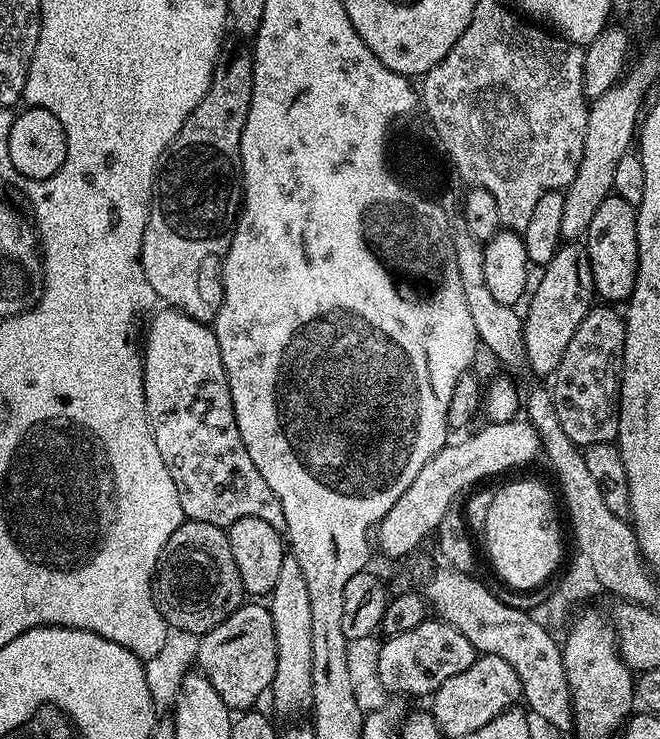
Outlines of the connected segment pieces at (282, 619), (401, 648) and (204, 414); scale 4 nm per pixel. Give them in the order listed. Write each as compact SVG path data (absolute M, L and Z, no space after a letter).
M286 554L282 558L282 567L278 570L278 582L274 582L270 599L266 604L268 613L274 618L274 646L276 647L276 665L274 666L274 678L270 689L270 697L272 696L272 704L284 716L296 716L299 712L307 713L312 707L312 671L314 670L314 661L312 660L312 619L310 619L310 594L306 591L306 577L302 574L302 566L298 566L298 558L294 558L291 554Z
M427 618L414 629L397 636L389 636L383 641L380 653L376 656L376 676L388 692L397 692L400 696L431 697L454 674L462 674L476 661L476 648L466 642L454 626L439 618Z
M165 307L163 311L149 322L148 341L144 348L142 344L144 397L154 443L162 453L166 470L170 470L170 478L174 478L174 486L178 486L178 502L185 517L213 523L225 530L238 522L238 518L262 518L262 522L270 522L276 532L283 533L286 518L282 514L282 502L274 498L274 490L266 486L266 478L258 474L258 466L254 466L242 442L215 331L174 308Z

